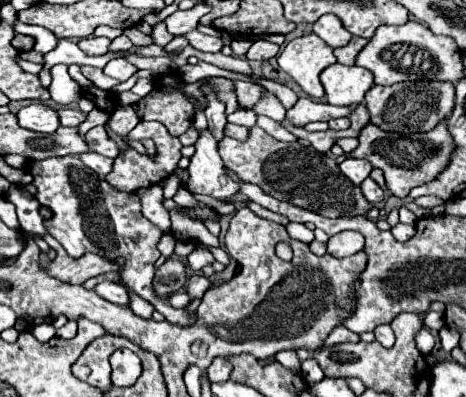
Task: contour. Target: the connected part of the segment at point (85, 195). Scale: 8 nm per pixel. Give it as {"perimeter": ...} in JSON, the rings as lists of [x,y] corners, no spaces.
{"perimeter":[[[78,156],[28,162],[28,172],[34,176],[32,184],[38,190],[38,202],[42,206],[48,206],[54,214],[44,222],[48,232],[64,246],[64,250],[72,258],[80,258],[82,254],[92,252],[102,254],[102,258],[110,258],[112,262],[122,260],[122,266],[116,272],[120,276],[120,282],[132,294],[148,300],[168,322],[180,326],[192,324],[194,314],[186,314],[182,308],[170,308],[168,302],[164,298],[158,298],[152,288],[154,262],[160,258],[156,244],[164,232],[142,216],[136,194],[114,190],[104,178],[86,168]]]}

